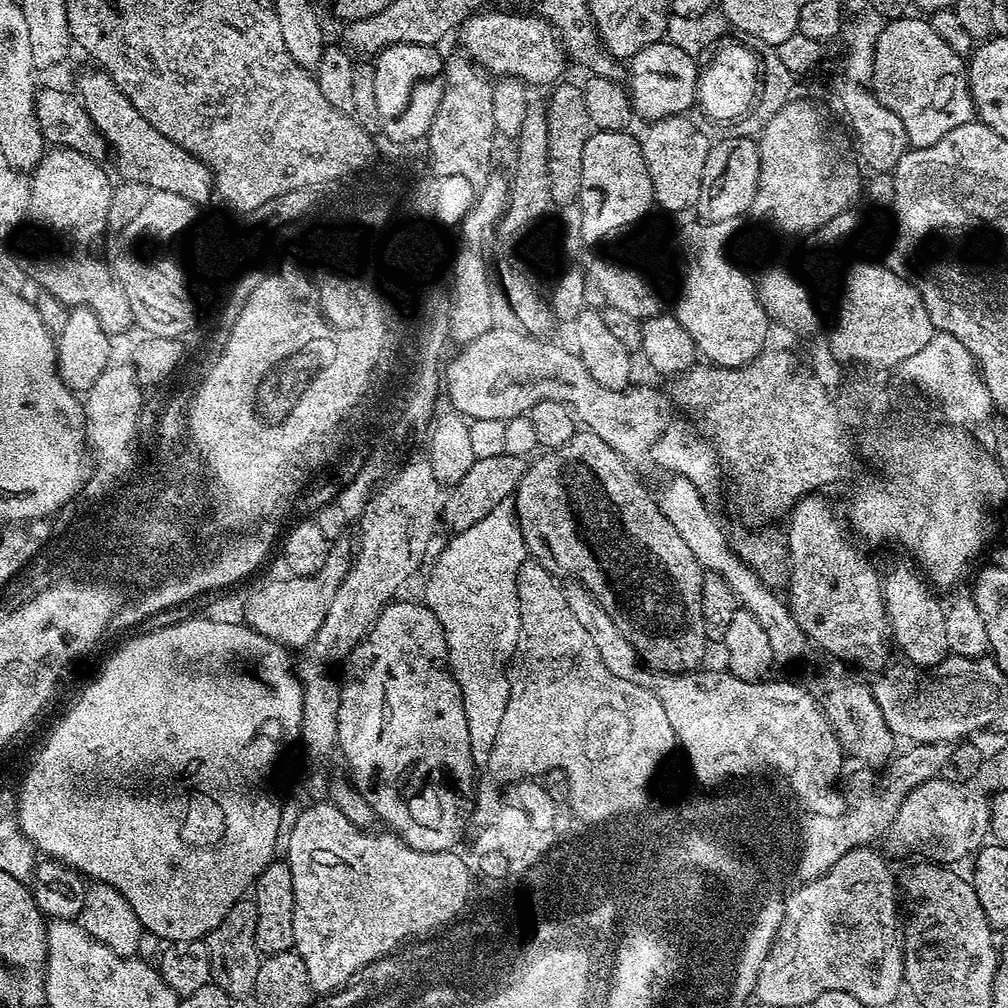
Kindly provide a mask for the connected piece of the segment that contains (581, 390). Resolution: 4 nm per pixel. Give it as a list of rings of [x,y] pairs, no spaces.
[[[494,326],[488,332],[483,332],[481,336],[475,336],[474,339],[467,341],[467,344],[471,346],[472,352],[468,352],[468,360],[464,360],[464,364],[460,364],[460,368],[456,368],[456,380],[452,380],[452,385],[446,388],[446,396],[456,396],[456,403],[460,404],[460,415],[467,418],[469,421],[485,420],[486,418],[494,418],[495,420],[502,420],[505,422],[512,422],[515,416],[531,413],[532,407],[538,402],[543,400],[553,400],[554,402],[562,402],[567,404],[571,411],[576,413],[576,419],[587,431],[598,434],[598,438],[602,438],[602,442],[606,442],[606,446],[610,446],[615,450],[619,456],[623,456],[629,464],[633,466],[639,466],[641,464],[644,468],[661,468],[664,474],[671,474],[674,476],[685,476],[694,482],[694,486],[701,490],[707,490],[712,483],[716,480],[716,468],[718,469],[718,457],[715,448],[708,443],[707,439],[699,431],[691,432],[678,417],[672,413],[672,404],[659,392],[656,388],[636,388],[636,386],[629,386],[623,391],[606,389],[605,386],[600,386],[598,382],[594,380],[593,375],[583,364],[583,360],[580,355],[577,355],[575,351],[570,350],[567,352],[564,348],[555,348],[552,344],[543,344],[543,339],[533,338],[527,331],[521,330],[519,327],[513,326],[513,328],[500,328],[500,326]]]

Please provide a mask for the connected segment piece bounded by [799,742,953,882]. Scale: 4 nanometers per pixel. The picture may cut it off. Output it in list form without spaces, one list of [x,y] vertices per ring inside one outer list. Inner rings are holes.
[[[930,742],[929,744],[917,744],[908,746],[904,753],[897,755],[894,760],[896,773],[889,780],[883,780],[879,771],[868,766],[857,767],[857,772],[848,776],[849,784],[842,792],[842,800],[848,803],[845,812],[839,810],[831,814],[812,814],[804,820],[808,825],[808,848],[806,856],[800,860],[800,880],[807,882],[821,876],[838,858],[842,858],[848,852],[856,848],[875,845],[875,840],[884,831],[891,829],[897,823],[900,815],[900,807],[910,794],[922,782],[937,779],[943,773],[947,760],[952,753],[953,745],[949,742]]]

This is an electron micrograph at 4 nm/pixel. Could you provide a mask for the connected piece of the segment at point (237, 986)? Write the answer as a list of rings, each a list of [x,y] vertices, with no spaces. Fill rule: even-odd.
[[[241,898],[218,923],[206,933],[210,954],[211,983],[218,985],[224,993],[233,998],[251,997],[256,991],[256,979],[260,969],[261,955],[254,942],[254,930],[258,926],[258,910],[252,898]]]

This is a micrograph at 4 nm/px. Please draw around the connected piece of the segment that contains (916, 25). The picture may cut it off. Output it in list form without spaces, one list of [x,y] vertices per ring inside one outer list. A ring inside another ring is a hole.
[[[905,14],[892,18],[883,25],[883,32],[877,38],[874,49],[874,70],[870,88],[883,106],[892,110],[902,120],[912,148],[934,146],[938,138],[946,138],[950,130],[973,123],[976,103],[968,89],[968,66],[965,57],[959,56],[939,37],[931,23],[919,15]]]

